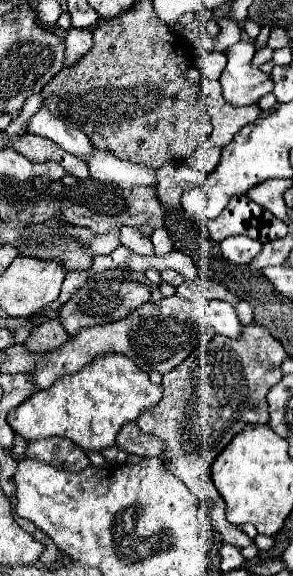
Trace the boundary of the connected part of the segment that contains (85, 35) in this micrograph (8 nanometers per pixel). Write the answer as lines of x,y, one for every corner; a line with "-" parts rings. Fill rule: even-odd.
71,27
67,33
67,57
65,57
65,67
71,67
79,61
79,57
93,47
91,31
89,29
75,29

